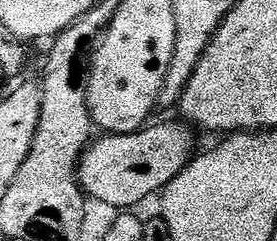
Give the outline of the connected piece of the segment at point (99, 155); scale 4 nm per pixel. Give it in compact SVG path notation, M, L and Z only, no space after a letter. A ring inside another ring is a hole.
M177 121L162 122L159 126L150 124L134 134L106 134L102 136L102 139L99 137L97 141L87 146L86 153L82 155L82 160L78 164L78 182L82 186L83 194L93 201L95 198L96 201L103 202L106 206L115 206L115 211L118 212L138 208L134 206L140 205L145 198L152 197L154 193L157 195L172 179L180 176L180 172L196 154L196 149L194 150L195 131L185 121Z

